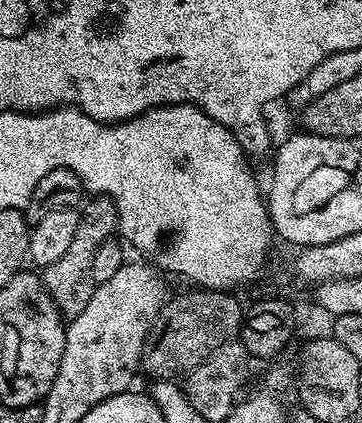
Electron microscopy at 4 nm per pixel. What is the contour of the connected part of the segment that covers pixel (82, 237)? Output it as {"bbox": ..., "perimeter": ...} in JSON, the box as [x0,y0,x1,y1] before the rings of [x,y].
{"bbox":[40,195,118,319],"perimeter":[[[105,195],[91,196],[81,206],[76,236],[72,238],[68,251],[64,251],[61,259],[56,259],[56,263],[45,266],[40,273],[42,281],[46,284],[48,295],[56,303],[58,310],[62,312],[63,318],[69,319],[80,315],[80,311],[84,311],[84,307],[88,304],[88,299],[92,299],[96,284],[92,275],[92,258],[99,247],[105,241],[111,240],[117,233],[118,212],[113,201]]]}

